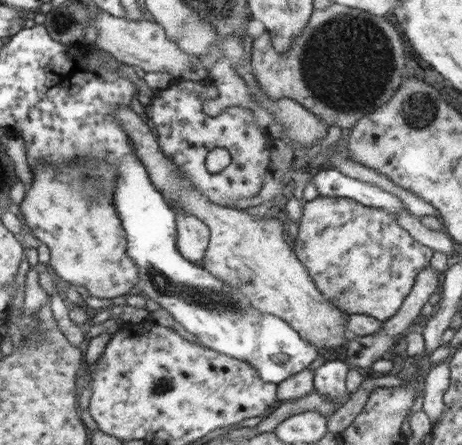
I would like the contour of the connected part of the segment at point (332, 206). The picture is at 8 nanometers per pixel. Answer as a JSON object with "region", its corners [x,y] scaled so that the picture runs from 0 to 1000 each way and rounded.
{"region":[[[684,440],[658,456],[641,539],[632,544],[636,569],[643,569],[699,665],[751,708],[799,708],[825,724],[848,712],[874,681],[877,667],[892,654],[903,613],[926,598],[937,566],[896,542],[887,526],[859,503],[851,481],[747,443]]]}

